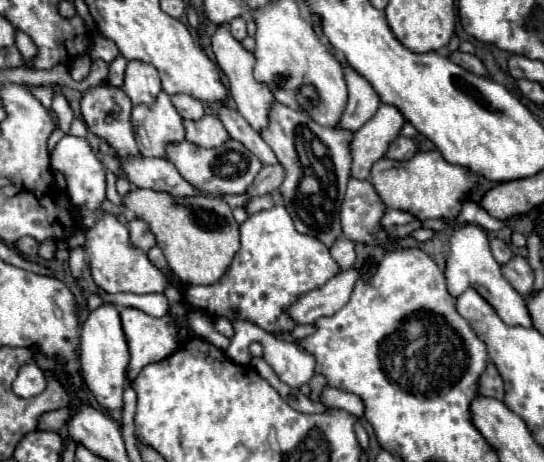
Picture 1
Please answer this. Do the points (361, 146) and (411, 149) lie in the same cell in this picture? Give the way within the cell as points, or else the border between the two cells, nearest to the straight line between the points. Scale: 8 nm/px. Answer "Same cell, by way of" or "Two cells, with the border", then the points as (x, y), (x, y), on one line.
Two cells, with the border (386, 157), (389, 146), (400, 135), (404, 133)

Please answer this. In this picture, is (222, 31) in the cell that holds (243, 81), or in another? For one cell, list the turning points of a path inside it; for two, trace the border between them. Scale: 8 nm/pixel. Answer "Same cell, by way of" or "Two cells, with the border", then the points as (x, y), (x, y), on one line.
Same cell, by way of (241, 56)

